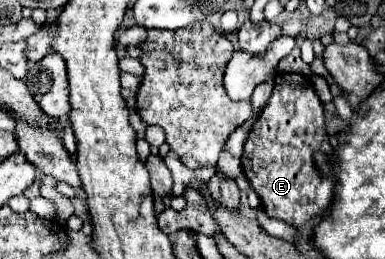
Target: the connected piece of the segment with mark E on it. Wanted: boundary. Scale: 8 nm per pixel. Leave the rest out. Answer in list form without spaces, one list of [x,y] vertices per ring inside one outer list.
[[[279,73],[275,77],[273,95],[259,113],[241,155],[243,173],[269,217],[281,219],[291,227],[303,227],[311,217],[321,215],[331,205],[335,177],[321,175],[313,161],[315,151],[331,151],[323,103],[305,75]]]

